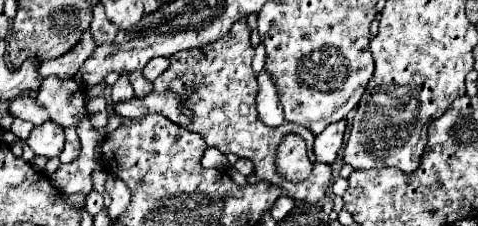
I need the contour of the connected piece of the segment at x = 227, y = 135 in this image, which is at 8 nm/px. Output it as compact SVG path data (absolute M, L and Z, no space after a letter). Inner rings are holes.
M241 19L239 23L235 23L235 27L231 27L225 39L219 39L217 43L209 43L205 47L197 47L191 51L175 53L171 57L171 67L155 81L153 91L147 97L139 101L135 101L133 97L123 103L113 103L113 111L115 115L127 119L139 119L155 113L163 115L175 125L181 125L191 133L199 133L209 147L217 147L225 155L235 153L237 157L251 159L255 165L255 175L259 179L283 187L283 191L293 199L305 203L319 203L319 199L325 195L331 183L331 165L315 161L313 157L315 135L311 135L311 131L307 131L305 127L297 127L295 123L285 121L281 127L271 129L265 123L259 123L255 111L257 79L251 69L251 61L253 47L249 43L249 29L245 19ZM287 133L297 133L307 143L313 171L311 177L307 177L301 183L287 181L275 167L277 147Z

